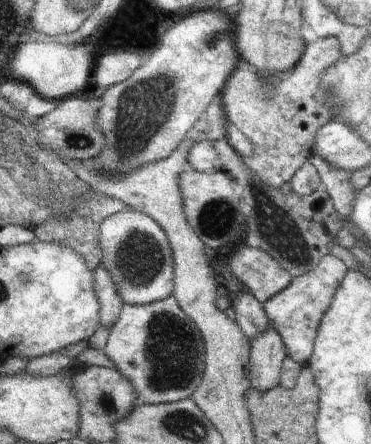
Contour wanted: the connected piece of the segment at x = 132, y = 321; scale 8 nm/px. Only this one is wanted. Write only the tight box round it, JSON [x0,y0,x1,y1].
[101,294,205,404]

